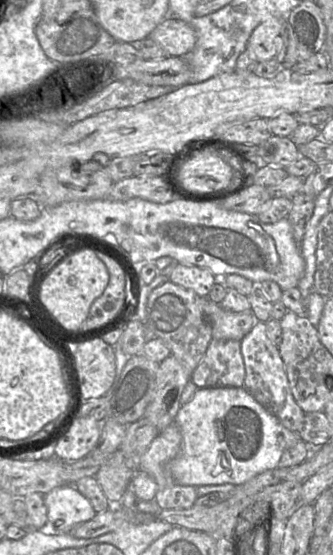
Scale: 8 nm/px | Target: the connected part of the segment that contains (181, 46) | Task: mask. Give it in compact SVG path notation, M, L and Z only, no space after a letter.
M167 16L150 33L154 40L166 52L167 56L186 56L196 44L196 33L188 23Z

